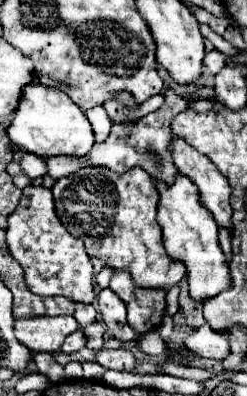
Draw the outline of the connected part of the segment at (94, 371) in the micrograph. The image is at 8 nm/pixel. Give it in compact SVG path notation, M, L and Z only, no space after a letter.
M92 361L82 363L82 367L85 370L85 373L83 373L83 378L88 380L99 380L101 375L103 375L103 373L106 371L106 369L97 362Z

